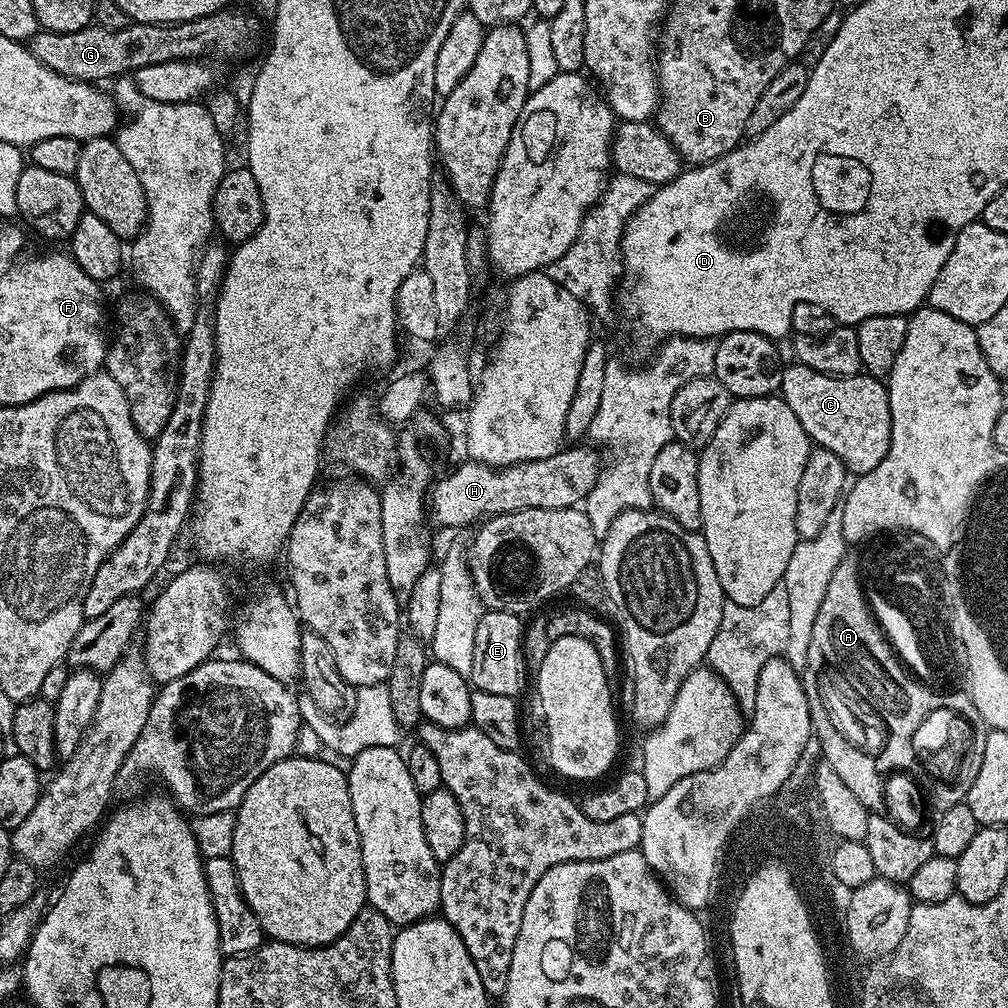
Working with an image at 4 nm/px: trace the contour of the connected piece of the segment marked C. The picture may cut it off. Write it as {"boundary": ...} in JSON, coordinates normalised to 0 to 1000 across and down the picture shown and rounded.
{"boundary":[[[791,359],[779,364],[773,392],[788,407],[792,419],[796,419],[803,438],[811,444],[823,446],[823,450],[831,450],[842,469],[867,466],[879,454],[885,434],[885,412],[881,382],[876,376],[860,371],[823,373]]]}

